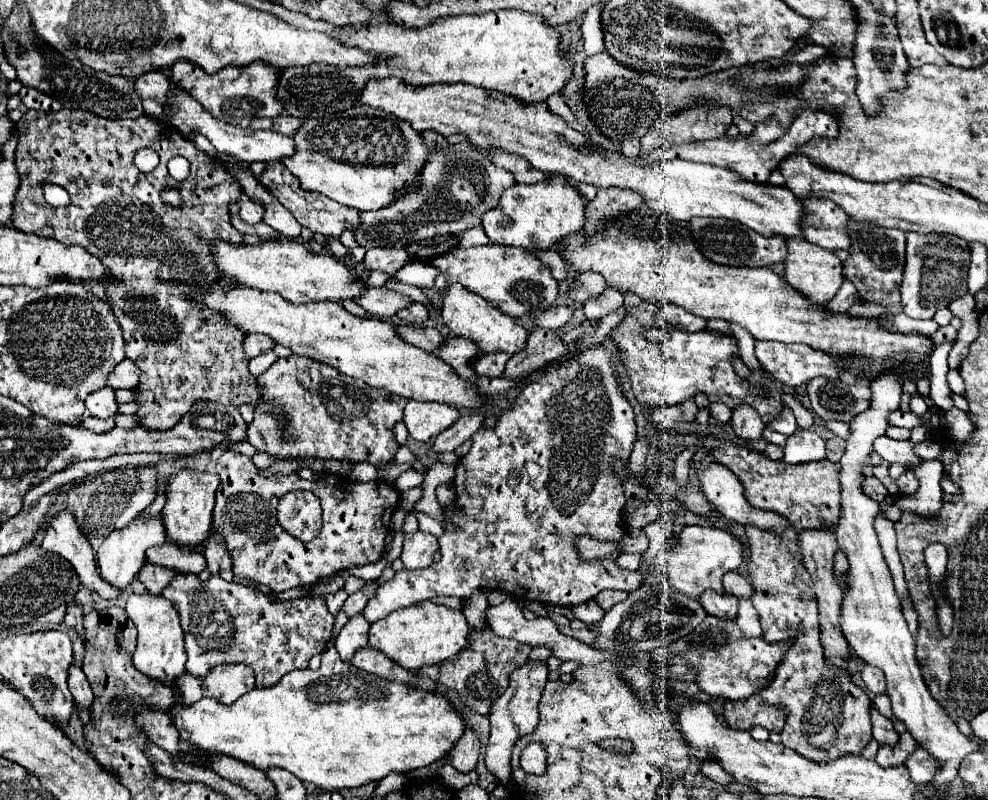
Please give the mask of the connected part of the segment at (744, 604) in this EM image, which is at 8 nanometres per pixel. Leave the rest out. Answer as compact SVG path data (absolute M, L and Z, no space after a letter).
M749 599L739 601L739 611L735 617L739 629L743 631L745 637L759 637L761 635L761 625L759 625L759 613L755 611L753 603Z

